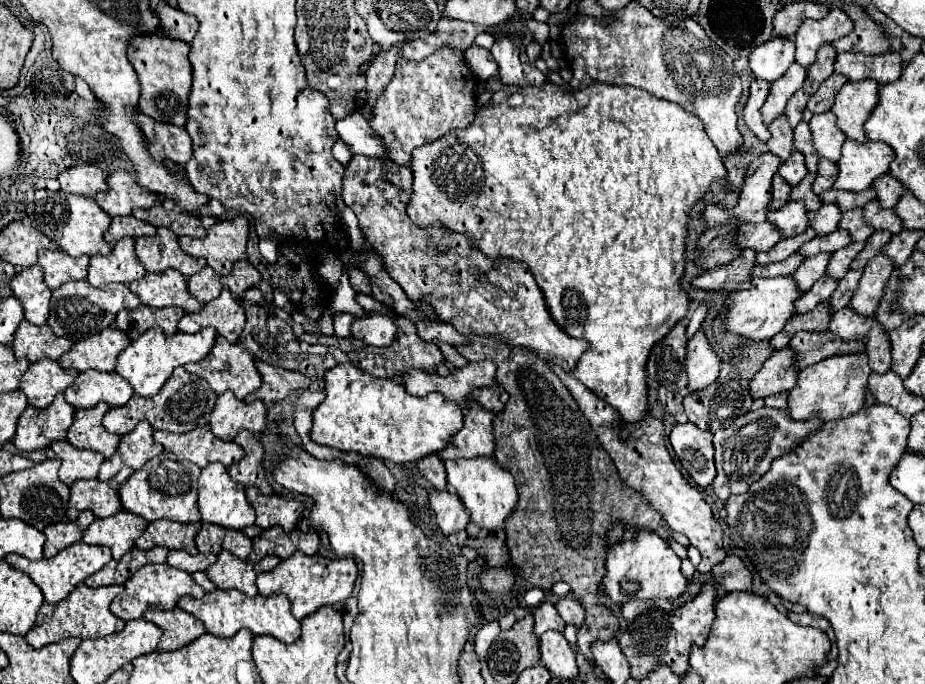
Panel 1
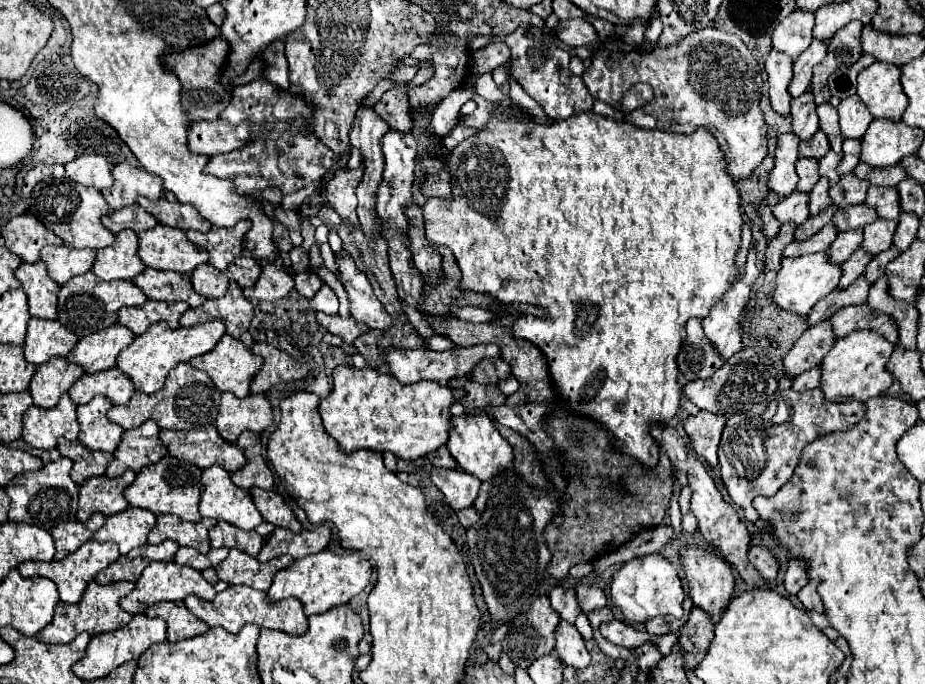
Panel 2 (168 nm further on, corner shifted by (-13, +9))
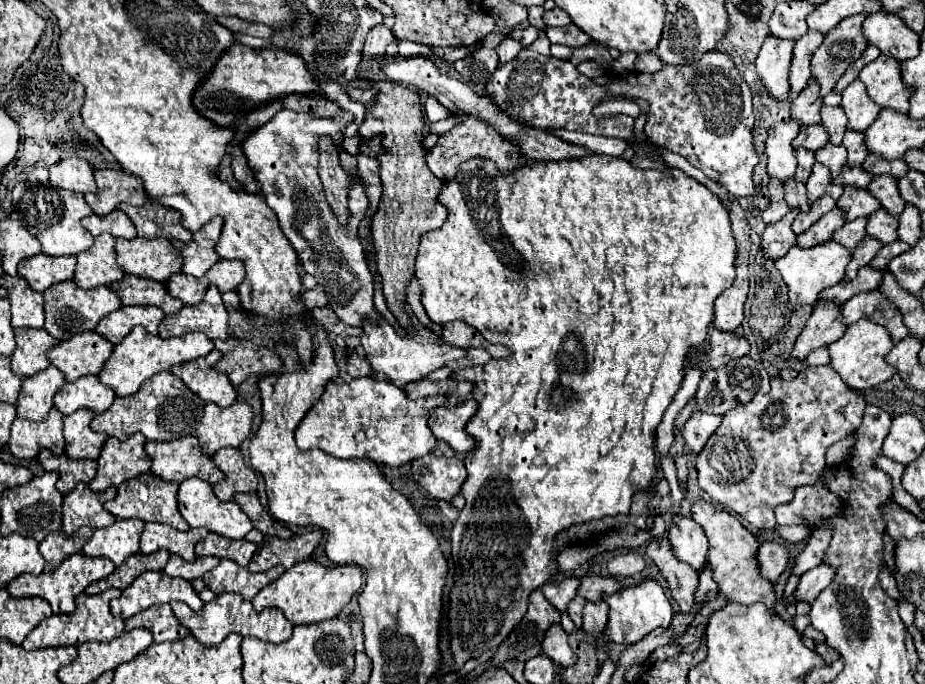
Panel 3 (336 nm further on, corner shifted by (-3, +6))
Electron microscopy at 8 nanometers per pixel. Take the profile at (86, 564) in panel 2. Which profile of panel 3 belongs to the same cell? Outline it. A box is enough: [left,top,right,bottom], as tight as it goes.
[8,553,114,613]

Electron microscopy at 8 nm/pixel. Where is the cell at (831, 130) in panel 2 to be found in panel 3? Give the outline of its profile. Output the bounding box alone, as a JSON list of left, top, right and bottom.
[820,105,846,145]

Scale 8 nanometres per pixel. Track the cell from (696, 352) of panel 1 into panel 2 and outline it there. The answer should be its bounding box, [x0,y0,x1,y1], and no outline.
[702,244,758,358]

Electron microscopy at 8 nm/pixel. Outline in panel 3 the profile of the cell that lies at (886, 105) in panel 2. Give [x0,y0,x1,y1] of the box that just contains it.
[858,55,908,113]

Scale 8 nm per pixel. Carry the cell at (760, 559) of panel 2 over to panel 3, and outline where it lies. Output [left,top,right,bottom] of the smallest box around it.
[756,543,788,583]

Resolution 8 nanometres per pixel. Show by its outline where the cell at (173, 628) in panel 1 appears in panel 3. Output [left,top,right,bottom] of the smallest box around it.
[126,603,188,643]

